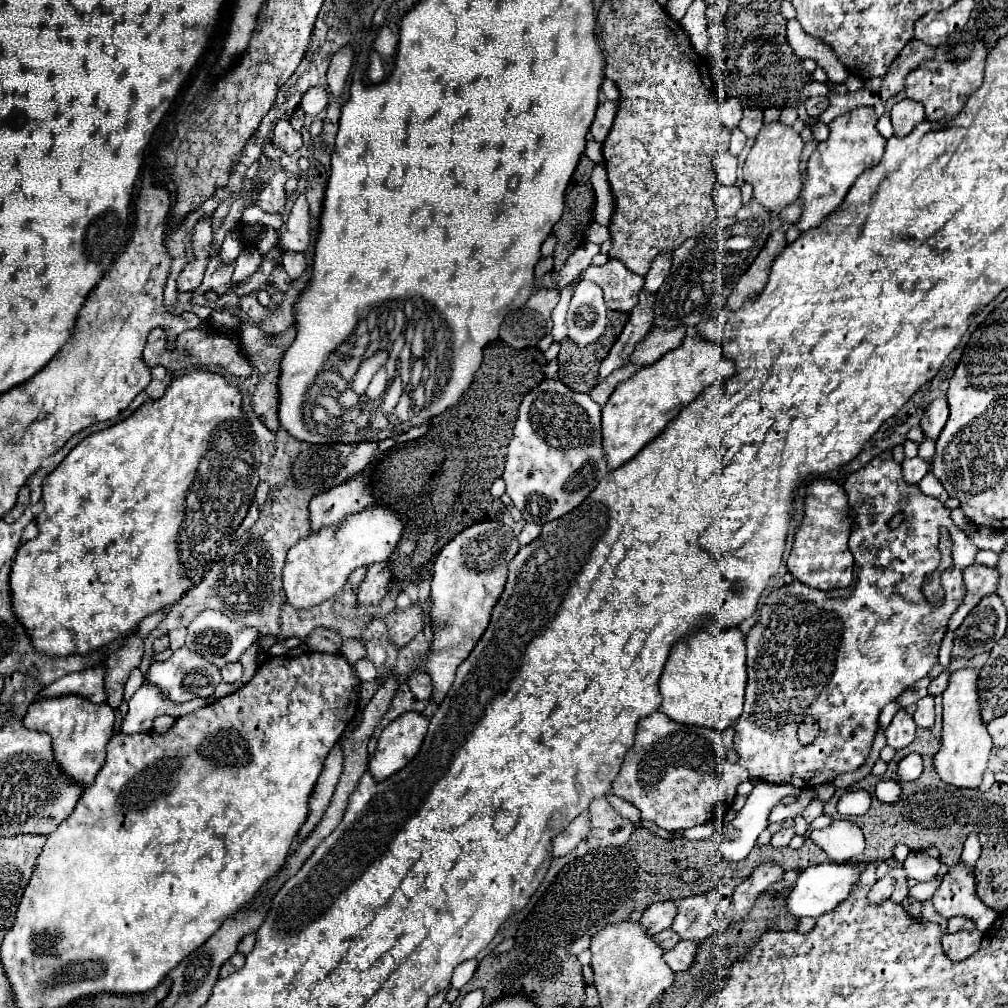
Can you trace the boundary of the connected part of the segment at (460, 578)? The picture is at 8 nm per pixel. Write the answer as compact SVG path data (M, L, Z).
M478 522L462 530L436 556L430 590L432 642L428 654L422 658L426 664L426 674L432 680L430 702L440 704L446 698L458 664L466 660L478 638L484 634L490 612L504 590L508 564L518 554L518 550L520 544L510 526L496 522Z

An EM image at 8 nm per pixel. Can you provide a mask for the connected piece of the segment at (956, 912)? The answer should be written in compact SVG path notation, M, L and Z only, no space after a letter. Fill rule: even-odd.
M958 860L952 868L948 868L938 890L934 892L934 896L930 900L934 904L934 910L940 916L944 916L944 918L952 918L952 916L972 918L980 932L986 932L998 916L992 908L988 908L976 896L974 872L962 860Z

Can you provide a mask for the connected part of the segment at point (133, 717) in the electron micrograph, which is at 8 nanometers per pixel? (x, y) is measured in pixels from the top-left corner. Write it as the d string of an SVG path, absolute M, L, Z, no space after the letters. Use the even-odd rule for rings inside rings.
M142 684L136 694L130 698L130 708L128 714L122 720L122 734L138 734L138 732L150 732L152 730L152 722L156 716L160 714L170 714L174 718L180 718L196 708L206 706L210 700L206 698L194 698L190 702L184 704L172 704L166 698L162 698L162 694L158 694L160 690L156 690L152 684Z

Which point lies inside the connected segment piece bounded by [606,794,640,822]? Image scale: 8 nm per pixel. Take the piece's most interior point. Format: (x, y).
(624, 808)

